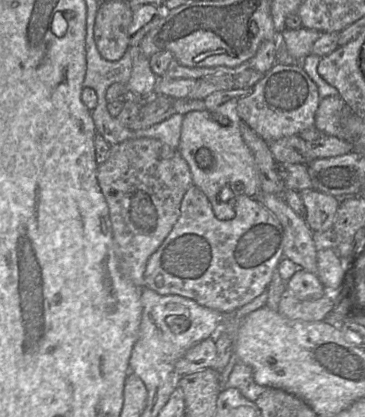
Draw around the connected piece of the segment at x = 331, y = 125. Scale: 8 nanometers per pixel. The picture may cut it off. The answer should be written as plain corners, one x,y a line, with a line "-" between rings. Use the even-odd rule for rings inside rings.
339,95
321,99
315,114
314,126
326,135
346,140
347,135
341,124
346,109
345,102

